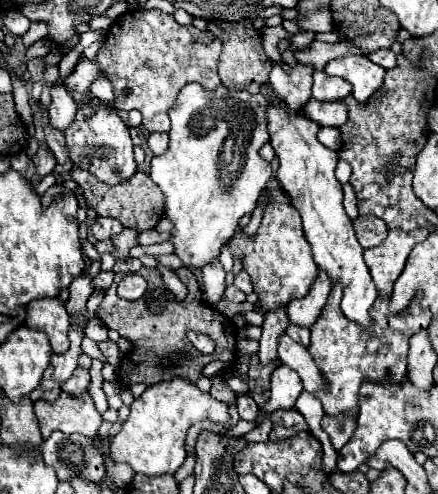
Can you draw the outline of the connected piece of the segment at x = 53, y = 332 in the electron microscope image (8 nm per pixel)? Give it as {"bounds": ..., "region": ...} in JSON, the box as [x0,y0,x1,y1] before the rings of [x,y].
{"bounds":[27,298,69,354],"region":[[[59,298],[55,300],[35,300],[27,304],[27,328],[35,328],[47,334],[55,354],[63,354],[69,348],[69,314]]]}

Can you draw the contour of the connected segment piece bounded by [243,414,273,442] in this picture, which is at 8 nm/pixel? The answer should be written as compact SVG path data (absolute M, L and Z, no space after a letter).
M265 414L265 416L261 418L261 422L259 422L251 432L247 432L243 438L245 438L247 442L267 442L271 430L273 430L271 414Z

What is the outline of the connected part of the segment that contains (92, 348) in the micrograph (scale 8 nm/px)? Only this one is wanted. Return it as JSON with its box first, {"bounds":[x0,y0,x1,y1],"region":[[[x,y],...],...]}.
{"bounds":[81,336,107,364],"region":[[[84,336],[81,343],[82,352],[84,354],[87,354],[90,358],[99,359],[103,364],[106,364],[107,361],[105,360],[105,357],[99,350],[98,344],[91,340],[90,338]]]}

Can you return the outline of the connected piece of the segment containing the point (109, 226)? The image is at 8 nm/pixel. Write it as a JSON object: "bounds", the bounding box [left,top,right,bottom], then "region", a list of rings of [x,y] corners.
{"bounds":[91,218,123,240],"region":[[[97,218],[97,222],[91,226],[91,232],[97,240],[113,240],[115,236],[119,236],[119,232],[123,232],[123,224],[119,224],[119,220],[115,218]]]}

